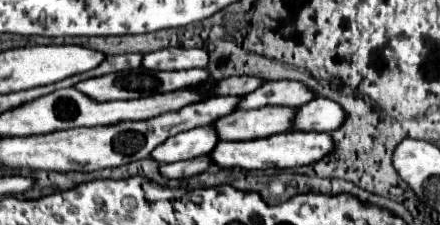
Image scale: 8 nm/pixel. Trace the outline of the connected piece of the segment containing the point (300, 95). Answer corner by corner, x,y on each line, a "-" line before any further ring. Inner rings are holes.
267,81
261,85
257,91
249,93
243,97
239,103
239,109
253,109
253,107
265,107
265,105
255,105
255,103
273,103
281,105
285,101
287,107
301,107
309,103
313,97
317,97
309,87
305,87
301,81

